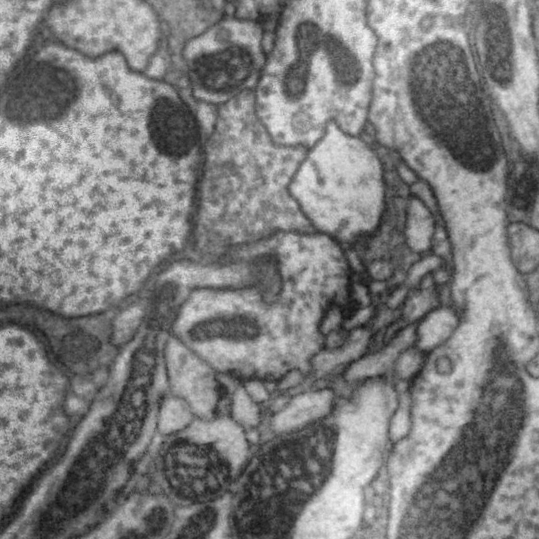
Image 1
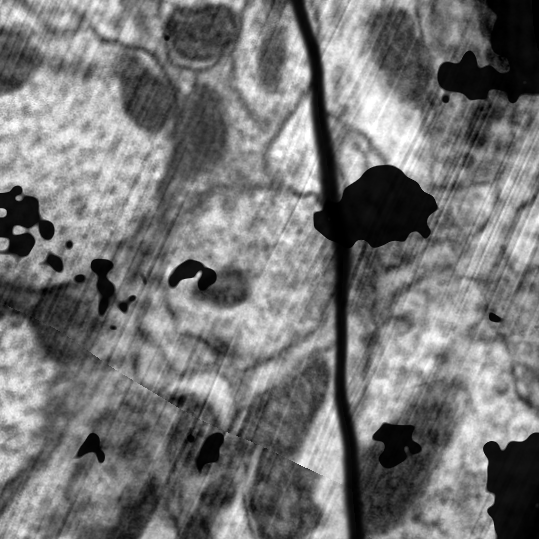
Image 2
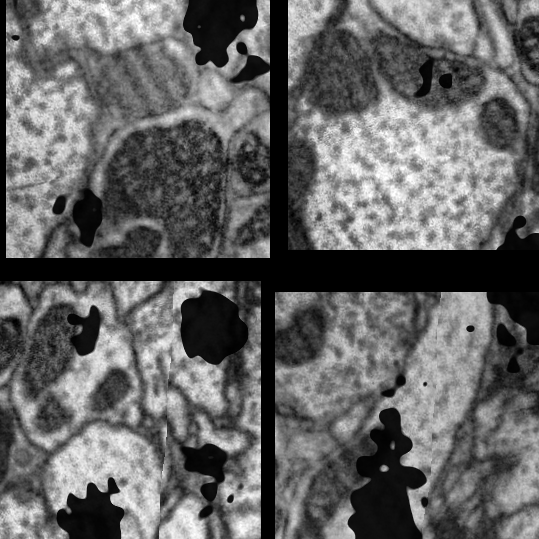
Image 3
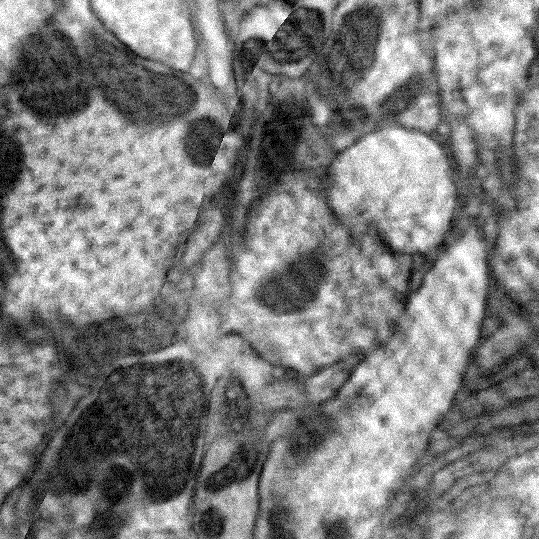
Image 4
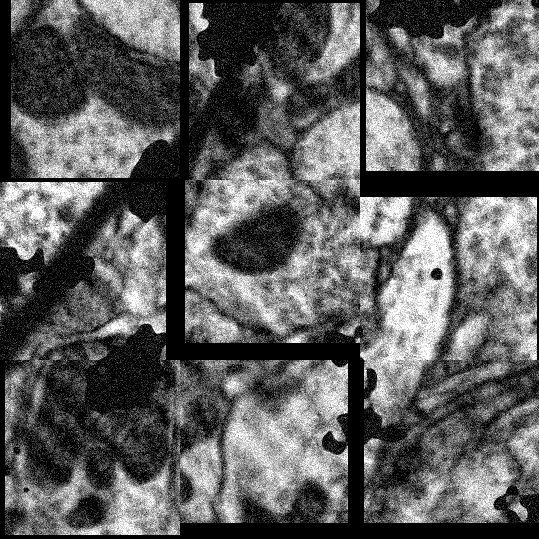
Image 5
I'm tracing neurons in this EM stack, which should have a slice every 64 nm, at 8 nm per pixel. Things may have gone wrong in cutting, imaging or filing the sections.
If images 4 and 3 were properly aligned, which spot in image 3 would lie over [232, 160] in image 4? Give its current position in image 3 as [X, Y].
[509, 175]

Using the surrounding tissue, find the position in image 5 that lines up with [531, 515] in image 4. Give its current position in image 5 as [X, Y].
[525, 469]

